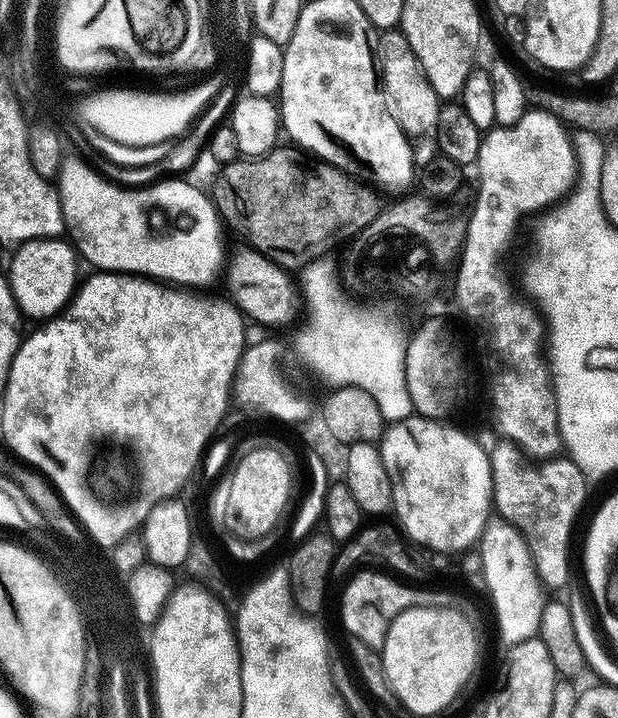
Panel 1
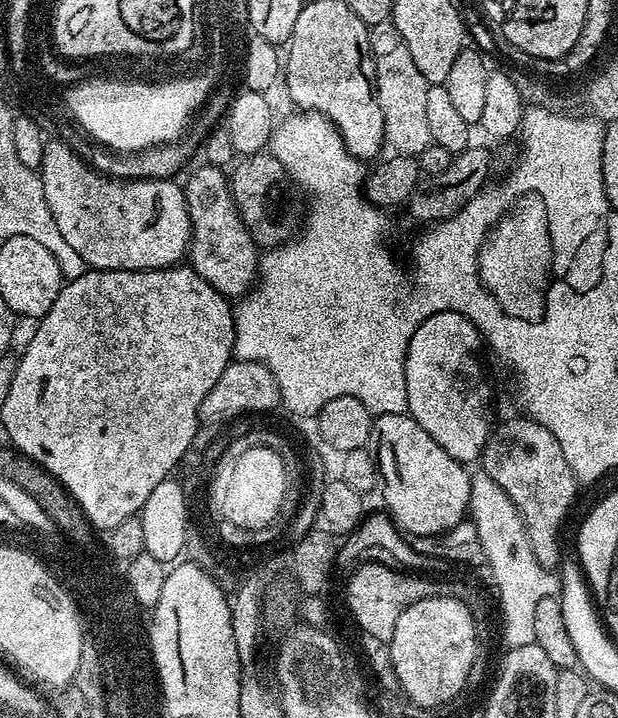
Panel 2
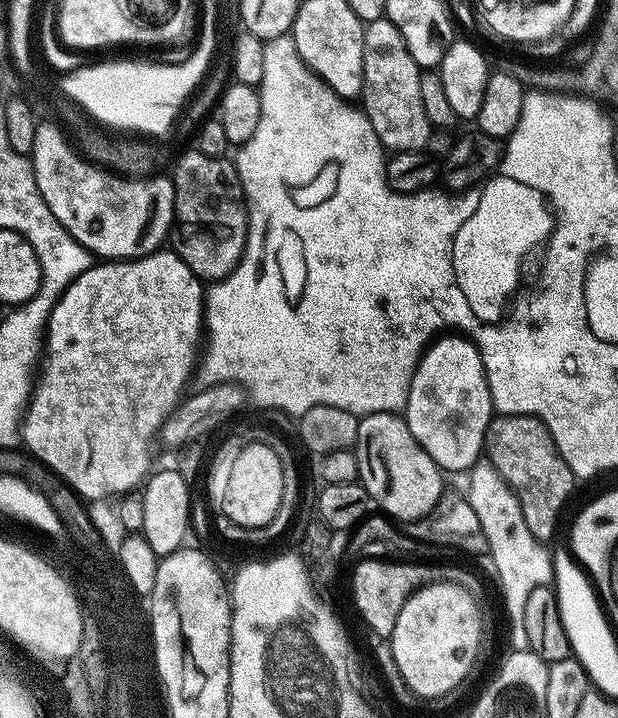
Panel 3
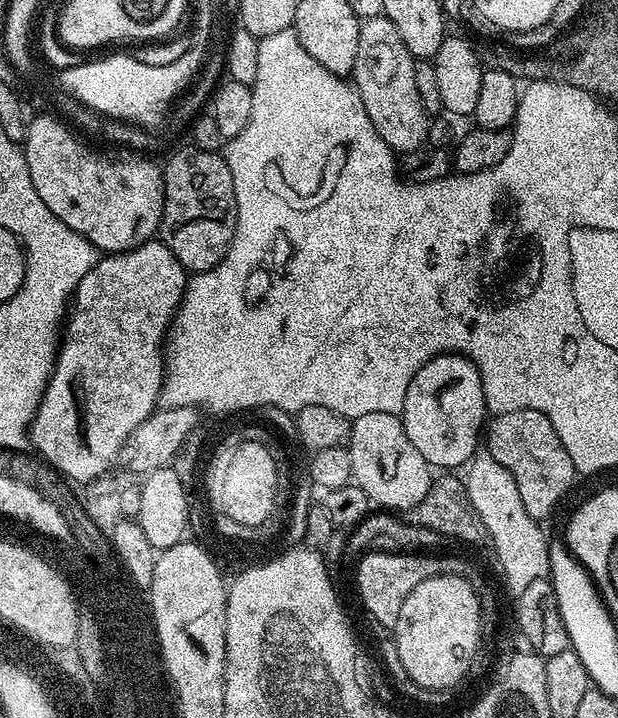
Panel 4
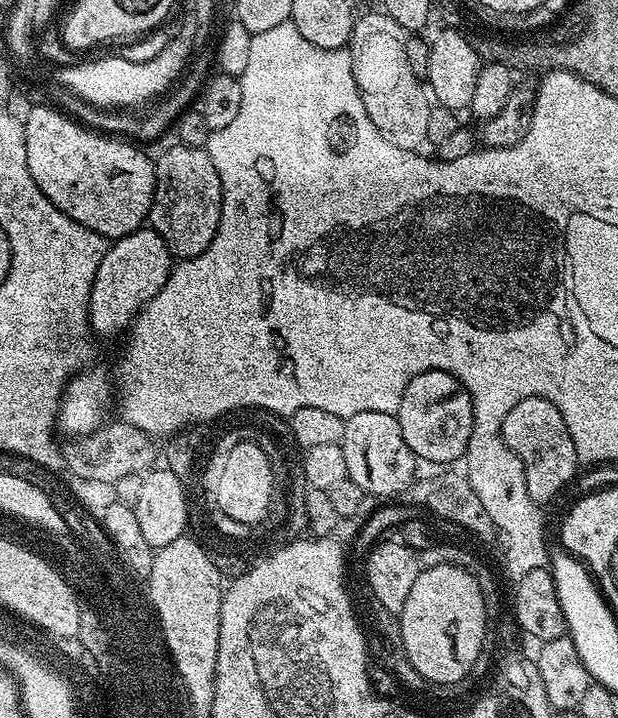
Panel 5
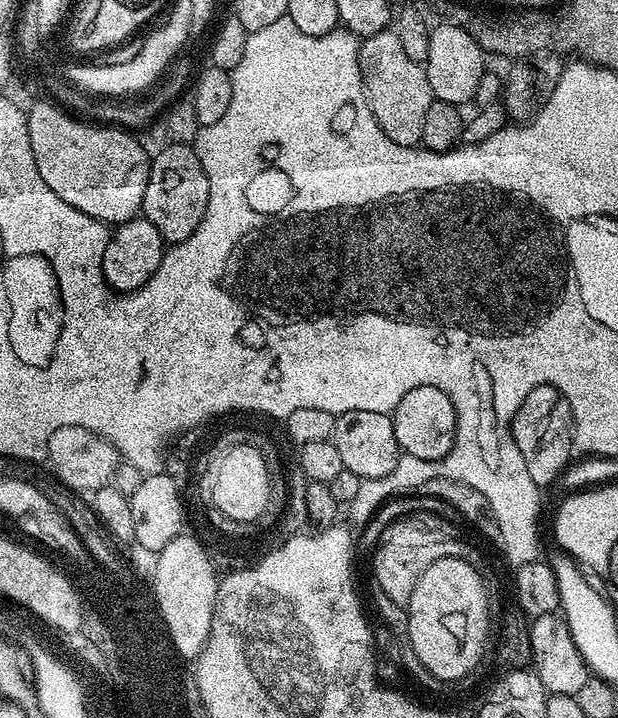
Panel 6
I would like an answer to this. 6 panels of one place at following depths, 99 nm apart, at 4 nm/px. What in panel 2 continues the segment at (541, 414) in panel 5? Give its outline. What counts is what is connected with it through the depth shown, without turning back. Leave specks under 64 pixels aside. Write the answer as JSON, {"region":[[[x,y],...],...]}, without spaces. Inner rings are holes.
{"region":[[[531,418],[504,420],[488,433],[482,453],[482,470],[514,502],[530,538],[530,550],[544,568],[552,570],[560,560],[560,527],[578,497],[574,474],[562,454],[562,446],[544,424]]]}

